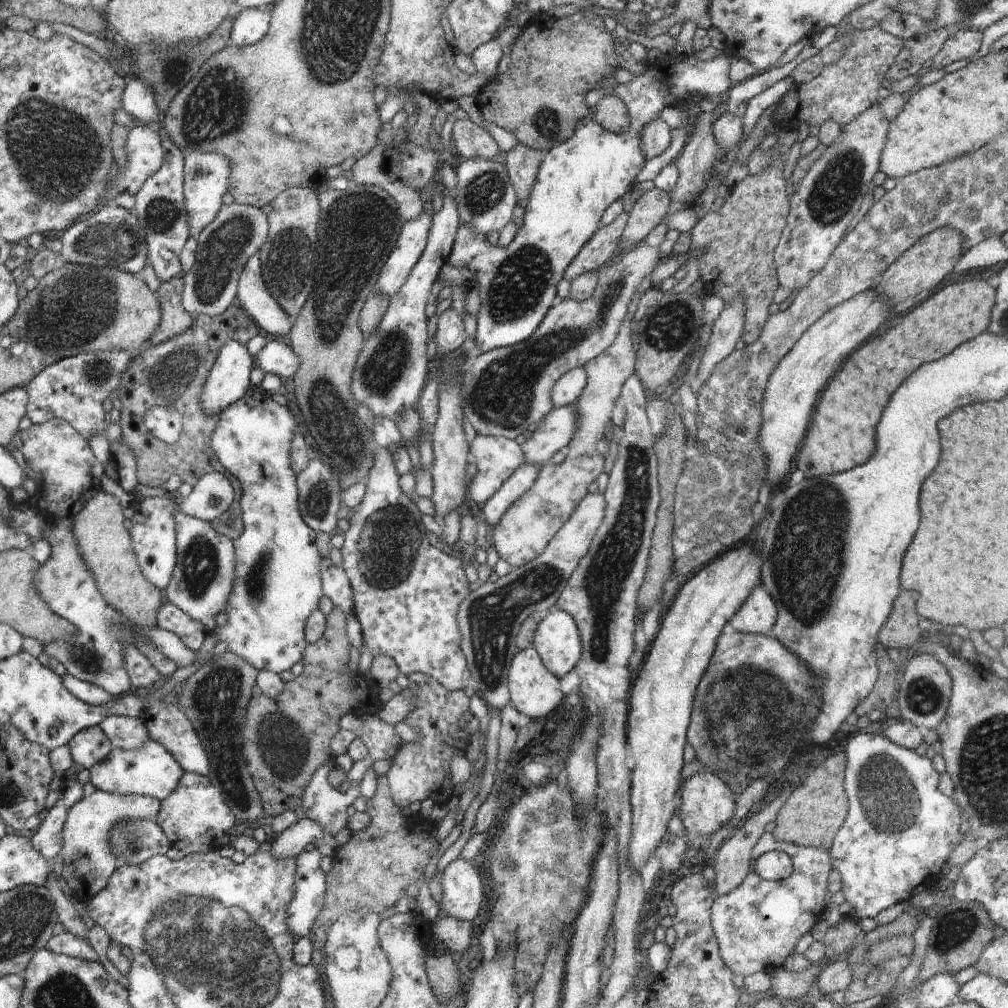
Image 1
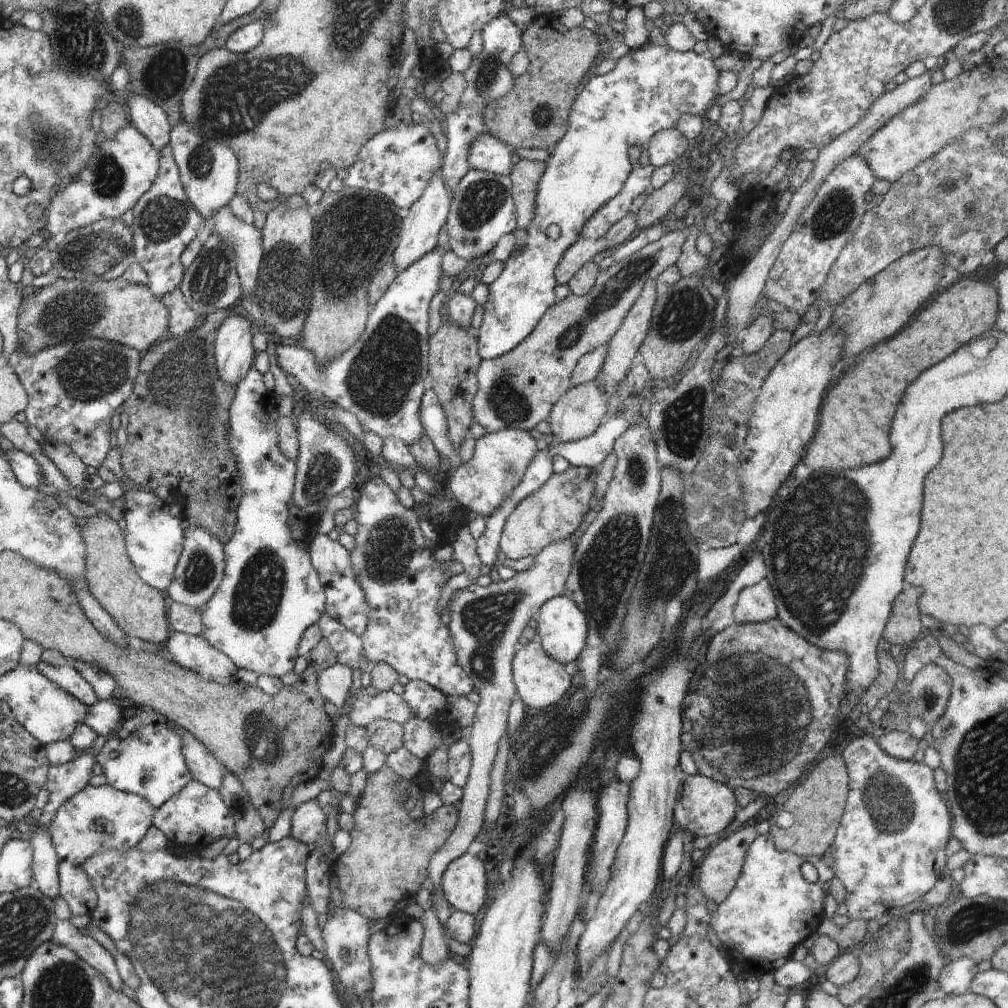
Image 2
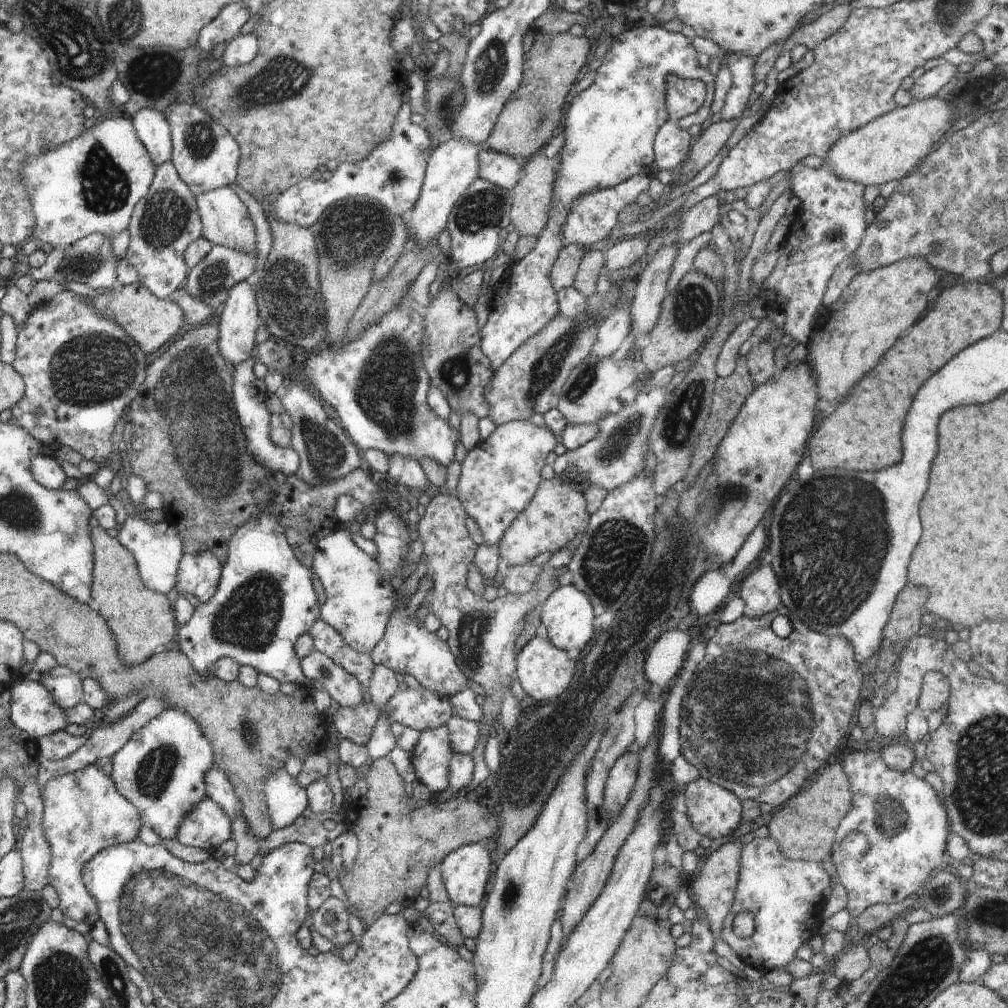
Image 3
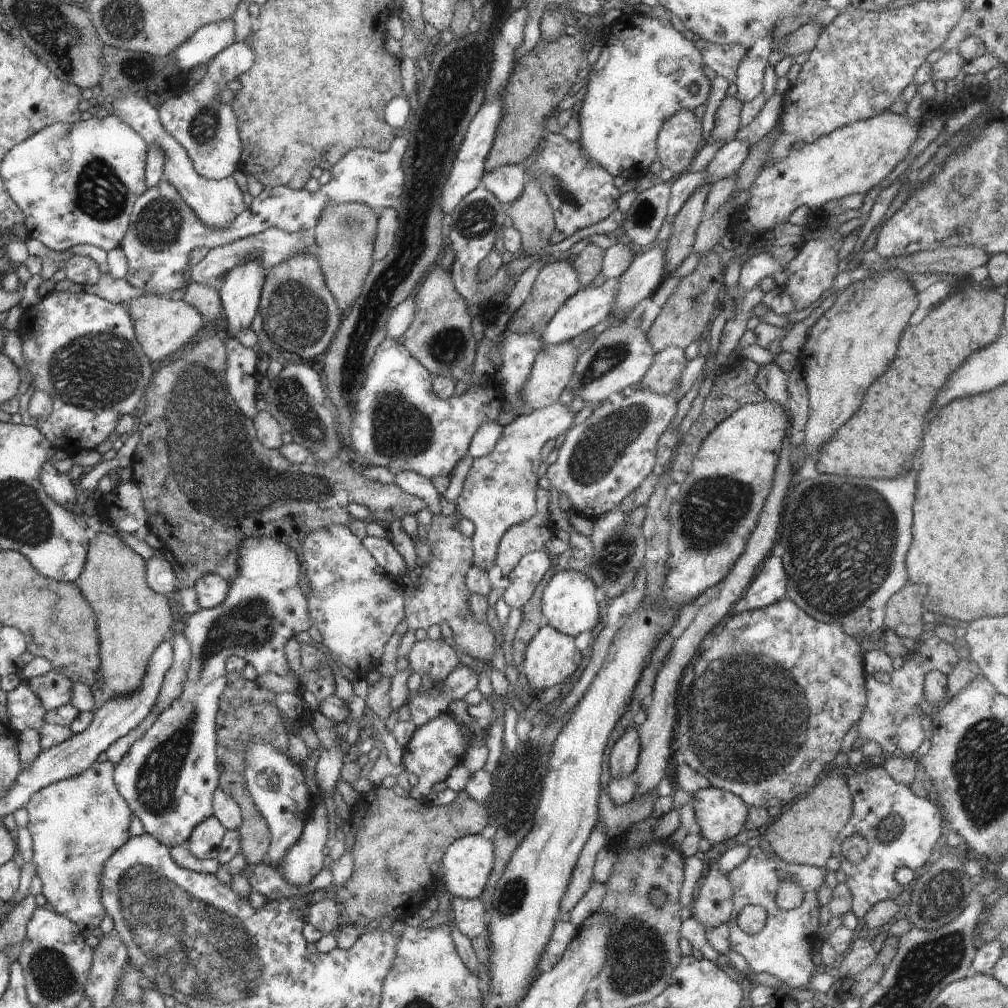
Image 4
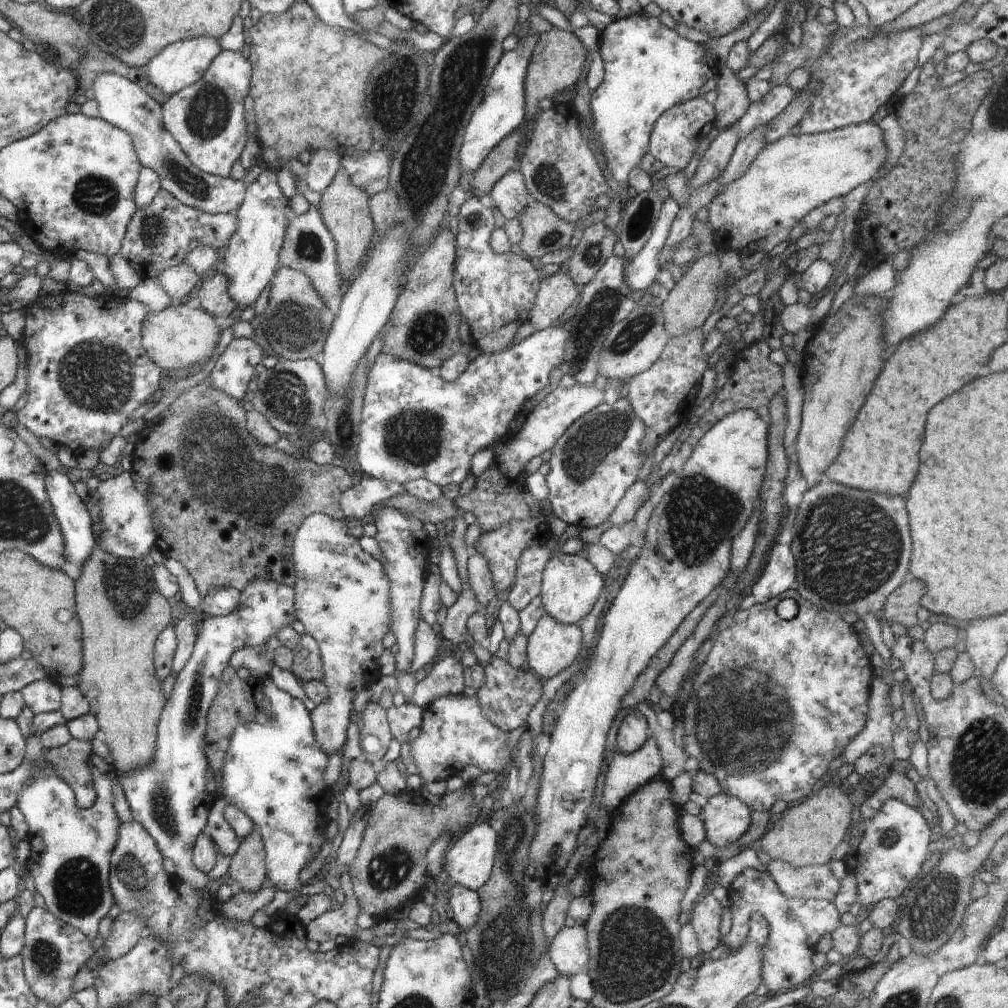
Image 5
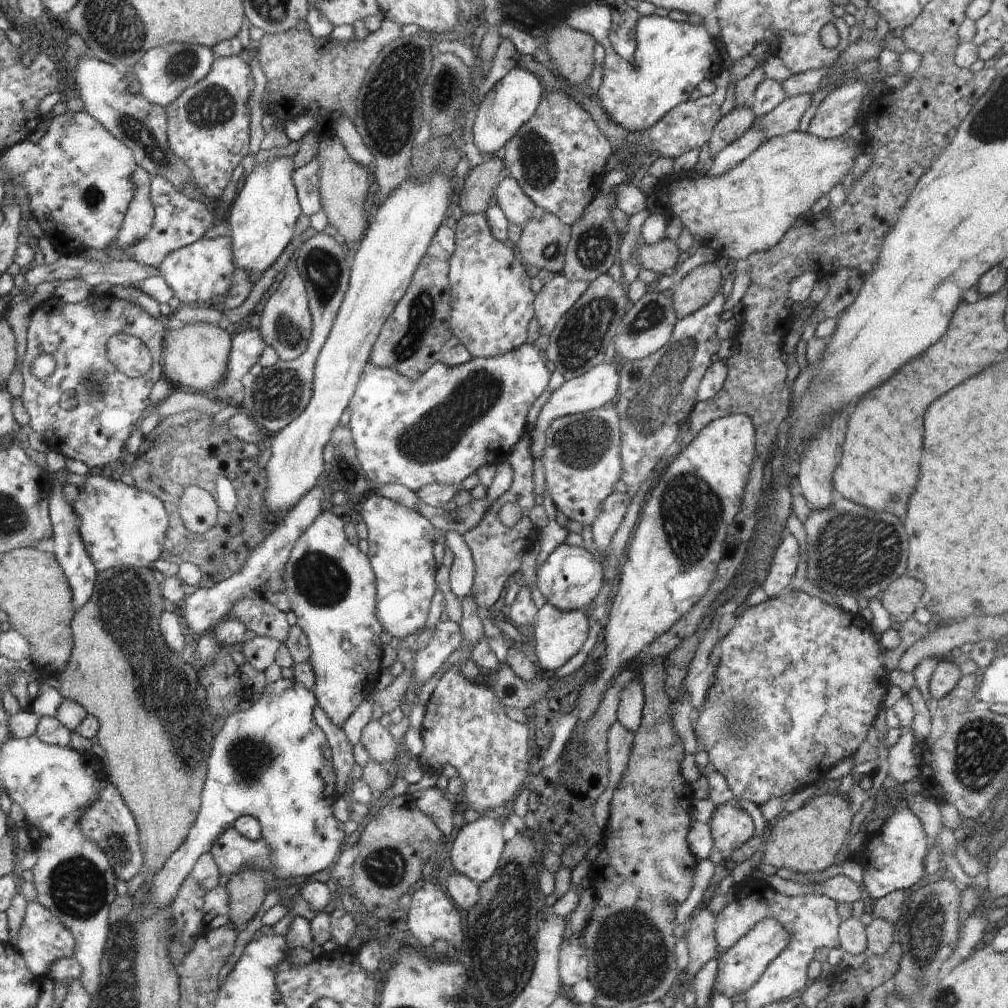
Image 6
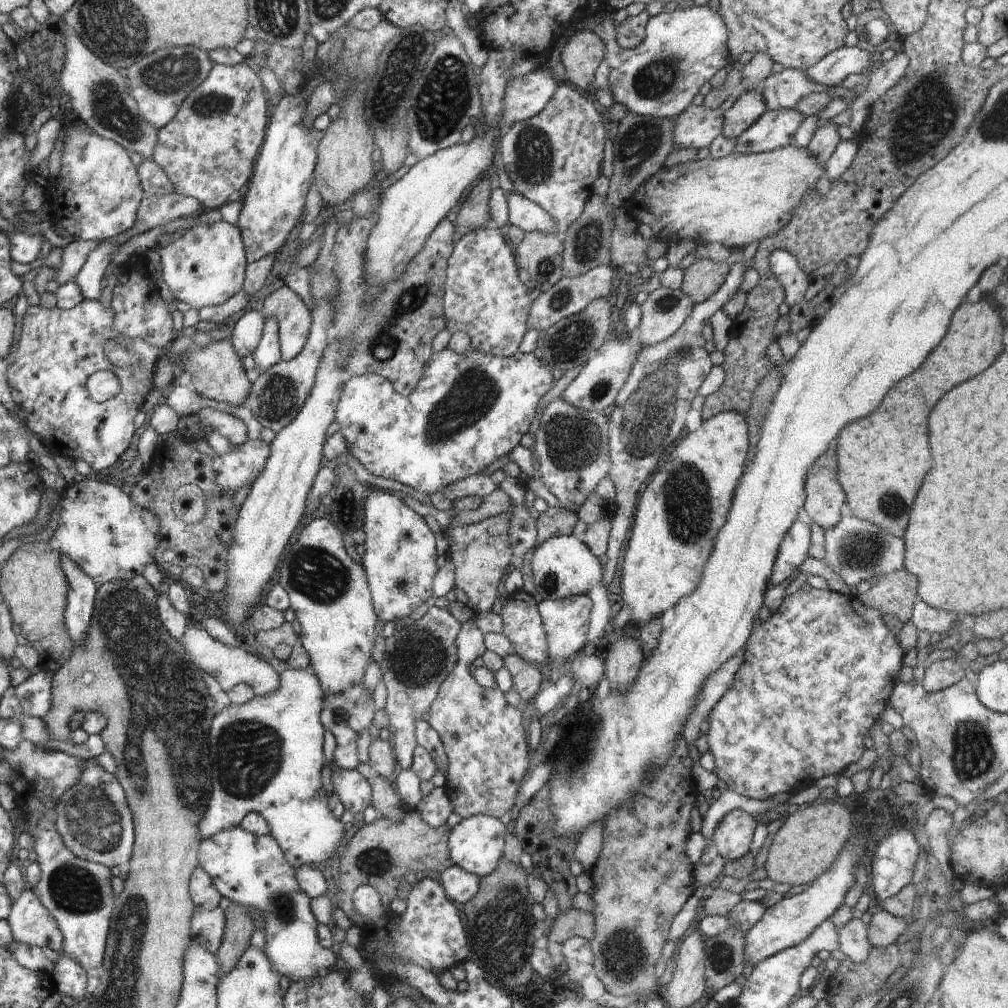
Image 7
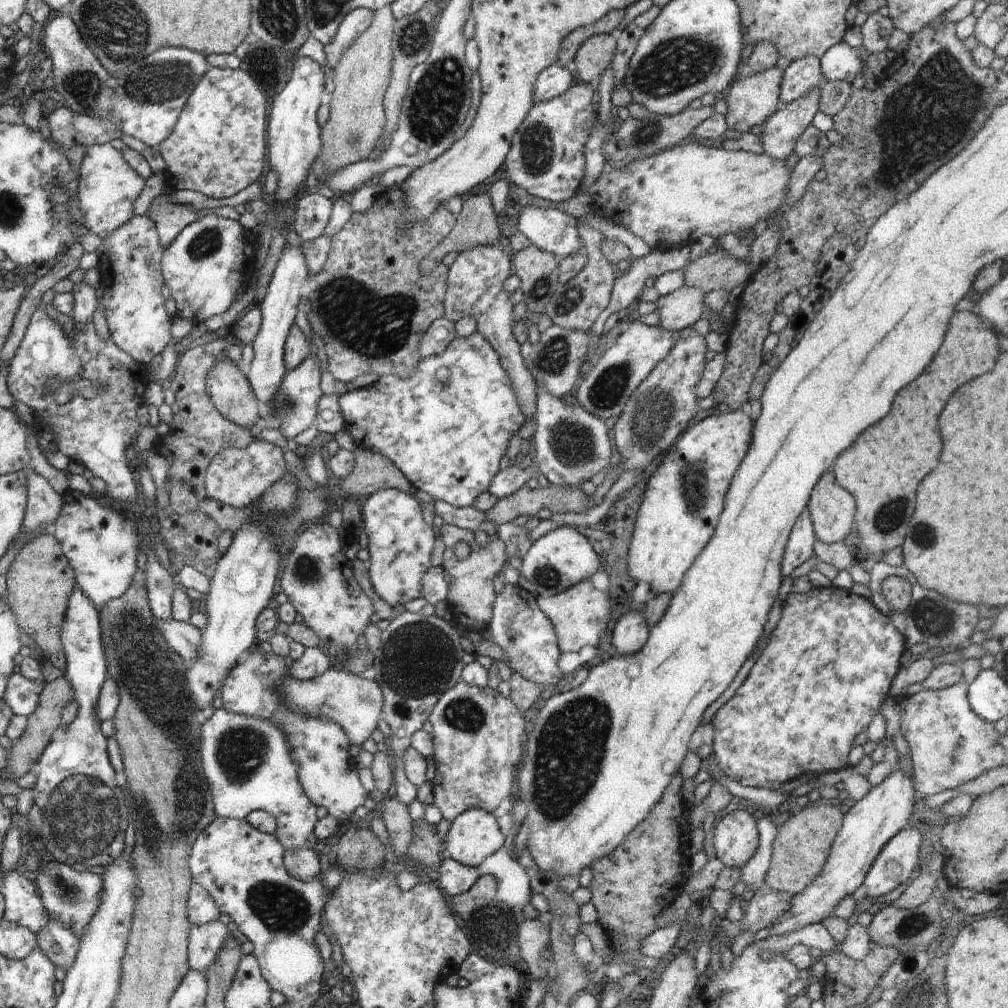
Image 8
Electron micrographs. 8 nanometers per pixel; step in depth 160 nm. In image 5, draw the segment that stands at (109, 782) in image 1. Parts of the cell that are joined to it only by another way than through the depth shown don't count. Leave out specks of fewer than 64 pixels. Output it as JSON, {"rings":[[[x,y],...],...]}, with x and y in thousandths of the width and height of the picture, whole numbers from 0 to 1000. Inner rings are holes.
{"rings":[[[252,573],[248,581],[239,587],[236,603],[228,609],[219,612],[205,610],[196,617],[194,624],[195,632],[188,655],[176,669],[169,691],[166,692],[156,720],[154,747],[148,759],[135,761],[126,767],[115,769],[116,776],[123,785],[125,794],[132,808],[132,813],[140,817],[155,835],[157,843],[163,851],[169,851],[175,857],[174,868],[185,877],[200,884],[207,879],[208,873],[191,854],[191,841],[195,829],[200,826],[206,815],[208,797],[214,789],[204,786],[204,766],[206,755],[203,749],[203,728],[205,723],[206,705],[210,695],[215,689],[219,669],[227,659],[228,652],[242,642],[267,645],[264,636],[269,631],[275,631],[275,627],[282,622],[288,622],[295,615],[293,612],[293,585],[291,582],[282,581],[273,575],[260,575]]]}

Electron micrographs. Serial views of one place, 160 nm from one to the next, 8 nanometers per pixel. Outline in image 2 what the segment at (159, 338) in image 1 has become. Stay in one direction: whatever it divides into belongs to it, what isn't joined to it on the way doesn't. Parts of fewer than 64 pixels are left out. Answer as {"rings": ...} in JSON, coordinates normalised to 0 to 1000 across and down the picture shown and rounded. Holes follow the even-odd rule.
{"rings":[[[175,286],[167,292],[159,295],[158,298],[167,306],[169,310],[169,319],[167,319],[167,330],[172,335],[182,333],[198,321],[198,314],[183,297],[183,292]]]}

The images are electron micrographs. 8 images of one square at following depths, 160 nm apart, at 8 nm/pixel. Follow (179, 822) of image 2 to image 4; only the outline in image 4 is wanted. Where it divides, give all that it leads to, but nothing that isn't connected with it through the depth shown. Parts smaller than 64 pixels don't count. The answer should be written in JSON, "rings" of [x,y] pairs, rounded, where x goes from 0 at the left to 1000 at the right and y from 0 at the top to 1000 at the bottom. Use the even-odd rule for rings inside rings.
{"rings":[[[210,808],[203,812],[196,819],[188,826],[187,843],[194,850],[200,853],[201,851],[215,851],[217,841],[221,834],[225,822],[220,819],[220,816]]]}

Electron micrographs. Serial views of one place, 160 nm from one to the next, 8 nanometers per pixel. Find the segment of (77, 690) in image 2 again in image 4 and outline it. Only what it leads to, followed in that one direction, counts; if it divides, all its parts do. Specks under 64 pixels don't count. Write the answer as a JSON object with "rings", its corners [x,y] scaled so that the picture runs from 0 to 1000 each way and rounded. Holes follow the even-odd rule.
{"rings":[[[52,664],[48,669],[26,675],[39,697],[47,704],[54,704],[70,696],[72,677]]]}

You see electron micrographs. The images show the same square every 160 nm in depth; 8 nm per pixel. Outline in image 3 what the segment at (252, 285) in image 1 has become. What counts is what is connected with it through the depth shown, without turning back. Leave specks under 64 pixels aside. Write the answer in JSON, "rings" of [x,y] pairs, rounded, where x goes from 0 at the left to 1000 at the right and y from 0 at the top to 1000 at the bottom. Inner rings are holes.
{"rings":[[[229,185],[218,186],[205,191],[192,192],[201,224],[200,232],[211,243],[234,247],[239,251],[254,252],[254,231],[244,203],[234,193]]]}

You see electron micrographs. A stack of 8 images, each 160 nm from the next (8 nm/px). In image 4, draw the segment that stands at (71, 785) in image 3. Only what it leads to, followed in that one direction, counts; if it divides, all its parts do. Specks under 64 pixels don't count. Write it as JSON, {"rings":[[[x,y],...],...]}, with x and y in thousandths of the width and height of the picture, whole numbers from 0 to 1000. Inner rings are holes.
{"rings":[[[93,755],[83,766],[41,782],[25,798],[29,810],[27,821],[33,833],[32,854],[36,856],[38,871],[42,873],[42,888],[53,899],[54,904],[81,923],[98,921],[106,909],[100,896],[98,880],[101,862],[107,851],[130,830],[128,815],[132,806],[115,782],[113,761],[108,755]]]}

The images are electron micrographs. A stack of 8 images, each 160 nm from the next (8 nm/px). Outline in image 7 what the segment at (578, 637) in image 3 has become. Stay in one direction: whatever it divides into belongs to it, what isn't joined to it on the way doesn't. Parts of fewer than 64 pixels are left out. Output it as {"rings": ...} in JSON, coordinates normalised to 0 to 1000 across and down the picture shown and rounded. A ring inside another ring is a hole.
{"rings":[[[569,530],[548,533],[531,544],[528,549],[526,562],[530,579],[539,595],[557,596],[563,592],[582,590],[597,575],[598,557],[591,554],[581,540]]]}

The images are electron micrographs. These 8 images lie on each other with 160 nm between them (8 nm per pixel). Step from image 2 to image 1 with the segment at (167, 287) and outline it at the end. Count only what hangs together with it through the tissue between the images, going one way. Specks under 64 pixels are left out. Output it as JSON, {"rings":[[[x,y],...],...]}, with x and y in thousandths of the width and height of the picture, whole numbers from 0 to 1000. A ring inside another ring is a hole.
{"rings":[[[167,137],[160,139],[163,149],[161,166],[153,175],[143,181],[141,188],[135,192],[135,203],[129,209],[139,220],[145,238],[147,262],[153,266],[159,280],[169,280],[182,272],[179,254],[188,236],[188,222],[183,205],[181,151]]]}

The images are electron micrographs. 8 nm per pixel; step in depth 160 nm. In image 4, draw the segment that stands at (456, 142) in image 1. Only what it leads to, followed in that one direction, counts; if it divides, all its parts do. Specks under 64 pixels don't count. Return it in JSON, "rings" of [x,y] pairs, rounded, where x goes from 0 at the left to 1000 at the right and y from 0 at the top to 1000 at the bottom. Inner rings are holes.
{"rings":[[[496,164],[482,170],[477,177],[477,184],[482,186],[502,204],[508,202],[518,192],[522,180],[526,177],[518,164]]]}

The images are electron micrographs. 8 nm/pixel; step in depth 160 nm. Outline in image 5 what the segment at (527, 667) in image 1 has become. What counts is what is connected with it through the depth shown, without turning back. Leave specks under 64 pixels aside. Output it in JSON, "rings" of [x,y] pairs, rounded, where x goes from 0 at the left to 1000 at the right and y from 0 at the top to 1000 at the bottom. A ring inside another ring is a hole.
{"rings":[[[541,609],[535,615],[530,626],[523,631],[523,662],[531,667],[533,672],[544,675],[558,665],[562,665],[577,645],[577,627],[574,620],[561,620]]]}

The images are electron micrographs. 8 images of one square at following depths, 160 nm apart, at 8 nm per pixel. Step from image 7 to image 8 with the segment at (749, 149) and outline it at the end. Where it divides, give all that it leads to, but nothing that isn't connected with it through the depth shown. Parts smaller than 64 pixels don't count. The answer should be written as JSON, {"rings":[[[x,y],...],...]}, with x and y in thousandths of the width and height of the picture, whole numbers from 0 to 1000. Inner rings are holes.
{"rings":[[[815,77],[812,88],[808,88],[801,96],[774,105],[754,123],[755,132],[750,135],[756,142],[758,152],[779,161],[788,150],[792,136],[813,109],[813,89],[818,81]]]}

